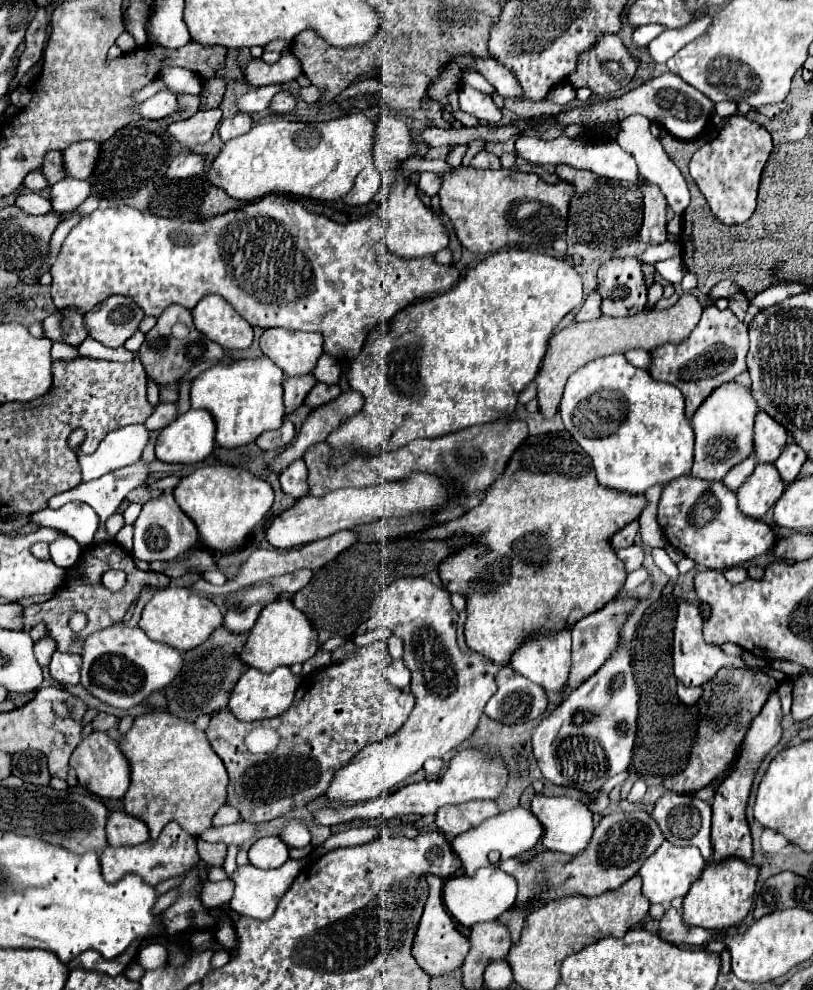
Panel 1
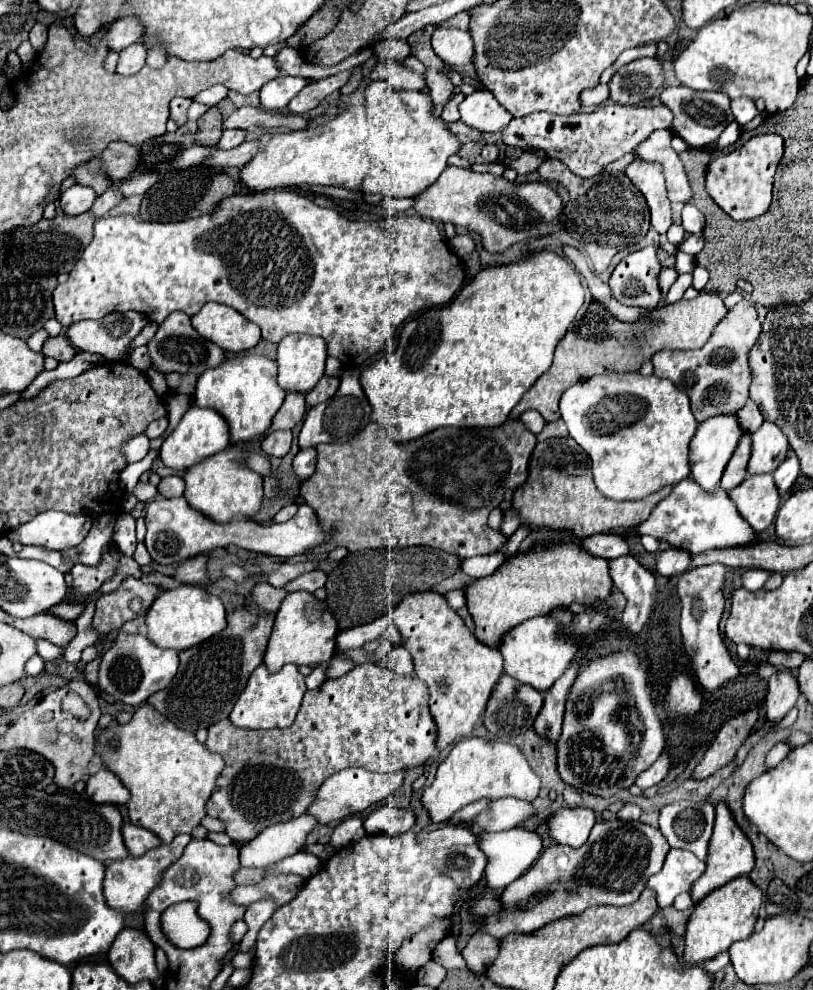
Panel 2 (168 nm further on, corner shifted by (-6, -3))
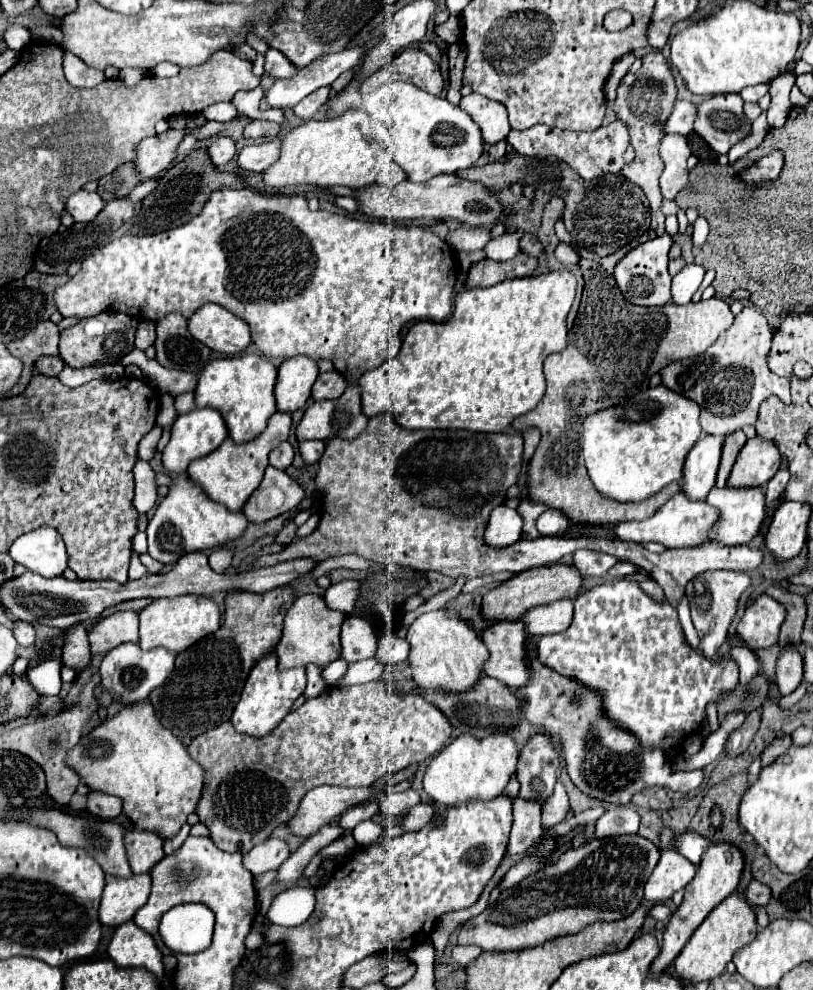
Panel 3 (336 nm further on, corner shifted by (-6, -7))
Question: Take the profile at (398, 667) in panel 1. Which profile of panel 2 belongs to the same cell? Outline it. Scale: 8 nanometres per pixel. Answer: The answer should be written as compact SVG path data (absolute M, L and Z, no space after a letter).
M392 647L390 653L386 655L386 659L382 661L382 665L388 667L390 671L398 673L398 675L412 675L414 673L410 653L404 647Z

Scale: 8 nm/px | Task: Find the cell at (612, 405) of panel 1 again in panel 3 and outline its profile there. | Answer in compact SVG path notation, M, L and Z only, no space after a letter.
M664 385L644 391L640 397L640 403L632 407L618 405L618 407L600 409L584 415L582 417L582 435L584 435L582 455L594 487L610 499L616 499L622 503L628 503L628 501L638 503L656 495L668 483L680 481L684 459L702 433L698 425L698 415L700 415L700 407L692 399L686 399L666 389Z

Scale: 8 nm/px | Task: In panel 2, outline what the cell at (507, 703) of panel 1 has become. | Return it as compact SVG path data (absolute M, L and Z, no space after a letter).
M502 675L498 679L488 703L486 703L482 723L492 735L506 741L506 739L516 737L518 733L532 729L532 723L534 723L540 709L542 709L542 695L534 687L518 683L516 679L510 679L510 675Z

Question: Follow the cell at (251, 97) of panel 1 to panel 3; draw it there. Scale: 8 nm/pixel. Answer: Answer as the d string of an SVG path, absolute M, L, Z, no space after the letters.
M358 45L314 59L308 67L300 69L294 77L276 79L274 85L266 91L266 103L278 109L288 109L298 105L312 91L324 85L332 85L340 73L356 67L364 57L364 53L366 47Z

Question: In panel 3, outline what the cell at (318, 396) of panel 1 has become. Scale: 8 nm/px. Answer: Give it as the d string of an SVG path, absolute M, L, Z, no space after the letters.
M338 371L330 373L320 373L314 387L312 387L312 399L322 401L322 399L338 399L346 389L346 379Z

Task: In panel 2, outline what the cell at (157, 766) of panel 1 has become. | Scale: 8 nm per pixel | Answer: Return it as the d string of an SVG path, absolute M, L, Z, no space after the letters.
M148 703L138 707L126 725L100 729L100 735L96 737L96 753L100 755L102 765L112 769L112 773L118 775L124 787L130 791L130 821L156 833L162 843L170 843L176 835L190 833L200 825L200 819L206 815L204 805L214 791L214 779L224 767L224 761L218 753L206 751L206 747L196 741L194 733L174 727L174 723L162 719L162 715L158 715L158 711L154 711L154 707Z

